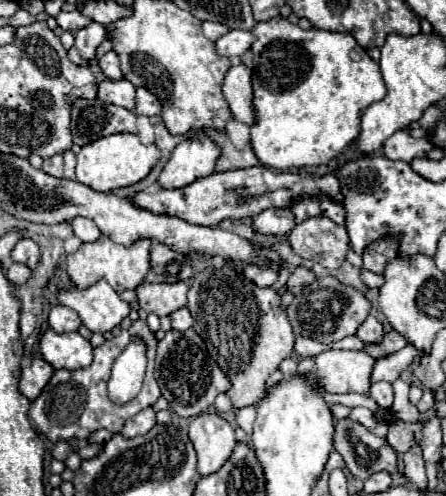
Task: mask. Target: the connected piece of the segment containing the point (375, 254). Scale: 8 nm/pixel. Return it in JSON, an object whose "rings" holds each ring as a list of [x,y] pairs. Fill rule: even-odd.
{"rings":[[[387,236],[387,238],[381,238],[373,244],[369,244],[363,252],[363,268],[371,270],[375,274],[383,274],[387,262],[391,262],[391,258],[397,256],[397,252],[399,252],[397,248],[399,248],[397,236]]]}

